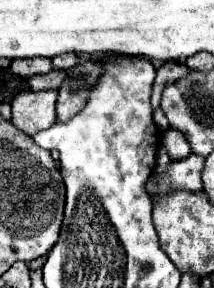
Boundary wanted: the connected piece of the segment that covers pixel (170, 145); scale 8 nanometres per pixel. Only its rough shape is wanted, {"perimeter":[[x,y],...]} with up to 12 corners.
{"perimeter":[[176,129],[164,133],[168,155],[176,161],[190,155],[186,137]]}

